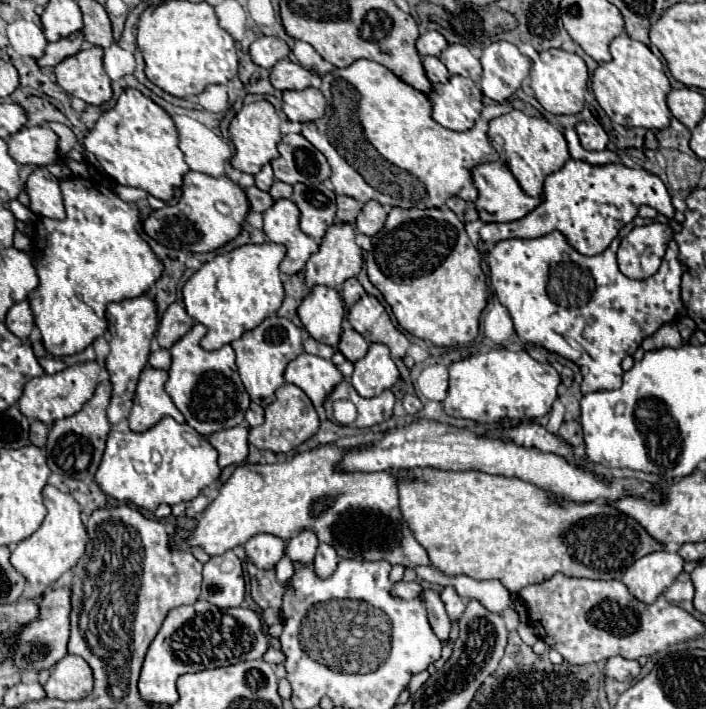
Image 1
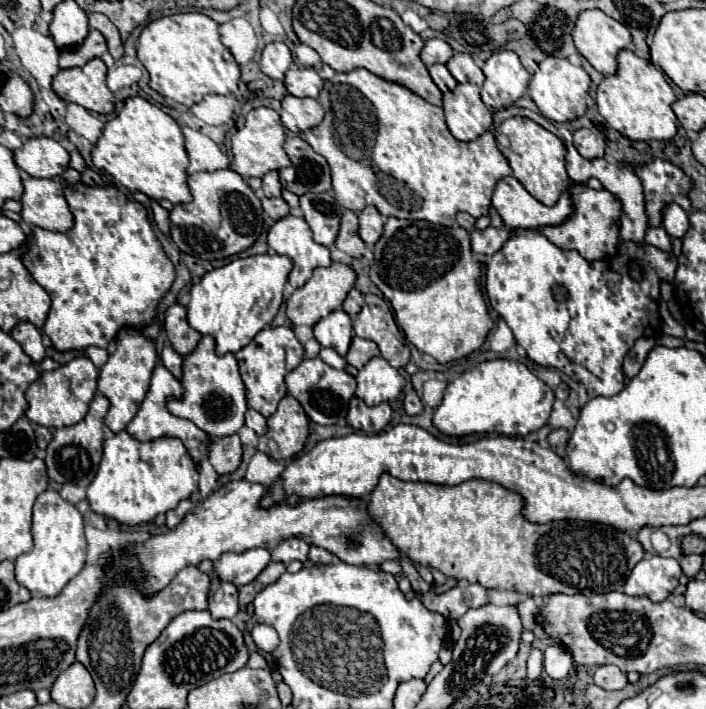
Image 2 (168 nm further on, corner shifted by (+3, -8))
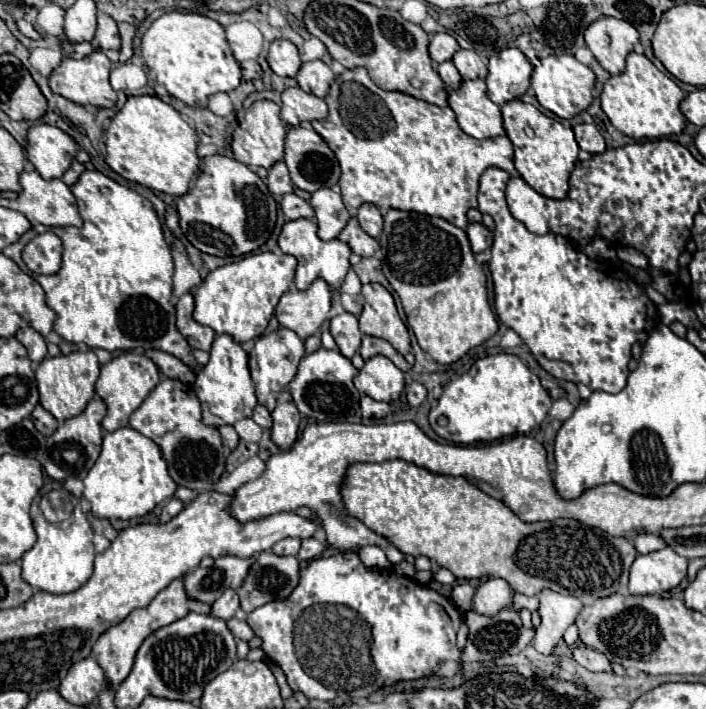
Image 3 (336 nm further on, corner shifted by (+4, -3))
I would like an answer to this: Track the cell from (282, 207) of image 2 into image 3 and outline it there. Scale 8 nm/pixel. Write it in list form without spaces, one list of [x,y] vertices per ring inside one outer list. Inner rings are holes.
[[[294,192],[292,194],[286,194],[282,198],[280,206],[282,206],[282,210],[284,210],[284,214],[286,214],[288,220],[298,220],[298,218],[310,218],[312,220],[314,218],[312,206],[306,200],[298,198]]]

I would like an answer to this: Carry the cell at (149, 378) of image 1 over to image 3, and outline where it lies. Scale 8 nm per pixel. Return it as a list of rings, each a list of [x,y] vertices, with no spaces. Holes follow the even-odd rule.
[[[164,378],[132,414],[130,426],[160,446],[168,472],[178,486],[186,486],[196,492],[208,492],[222,476],[226,456],[218,428],[202,424],[200,400],[192,394],[192,390],[194,388],[190,384]]]

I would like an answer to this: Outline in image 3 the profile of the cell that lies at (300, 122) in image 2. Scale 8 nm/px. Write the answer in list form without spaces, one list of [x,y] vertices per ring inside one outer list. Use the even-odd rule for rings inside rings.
[[[286,88],[282,92],[280,116],[291,126],[312,120],[324,120],[328,116],[328,106],[322,98],[304,92],[302,88]]]

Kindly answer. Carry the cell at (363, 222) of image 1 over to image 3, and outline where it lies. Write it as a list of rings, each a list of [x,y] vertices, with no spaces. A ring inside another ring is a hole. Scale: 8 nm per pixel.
[[[362,204],[358,210],[358,222],[362,226],[362,230],[374,238],[380,236],[382,232],[382,214],[374,204]]]

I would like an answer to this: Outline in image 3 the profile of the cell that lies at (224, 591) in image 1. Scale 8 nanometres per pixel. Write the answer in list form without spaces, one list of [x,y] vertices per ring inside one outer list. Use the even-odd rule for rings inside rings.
[[[226,590],[214,604],[212,604],[212,614],[222,618],[222,620],[230,620],[236,610],[240,608],[240,602],[238,602],[238,594],[234,590]]]

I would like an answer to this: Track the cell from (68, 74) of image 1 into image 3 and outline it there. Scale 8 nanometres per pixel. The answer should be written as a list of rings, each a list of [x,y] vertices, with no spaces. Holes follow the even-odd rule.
[[[94,52],[94,54],[80,58],[80,60],[64,58],[62,64],[58,68],[54,68],[54,72],[50,74],[48,84],[56,94],[60,94],[60,96],[64,96],[76,104],[82,104],[82,106],[92,104],[96,108],[114,108],[116,92],[108,80],[110,70],[112,70],[112,62],[104,52]]]

